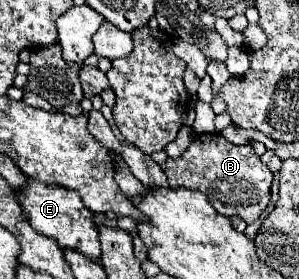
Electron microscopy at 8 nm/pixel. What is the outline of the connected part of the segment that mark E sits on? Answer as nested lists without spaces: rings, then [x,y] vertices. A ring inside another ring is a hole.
[[[29,179],[29,185],[23,191],[17,191],[17,199],[21,201],[23,211],[29,217],[29,223],[39,233],[53,237],[61,249],[73,247],[73,251],[81,251],[87,259],[99,261],[101,247],[99,247],[97,225],[93,221],[93,213],[83,205],[77,191],[69,191],[69,189],[63,189],[57,185],[41,185],[41,183]]]

